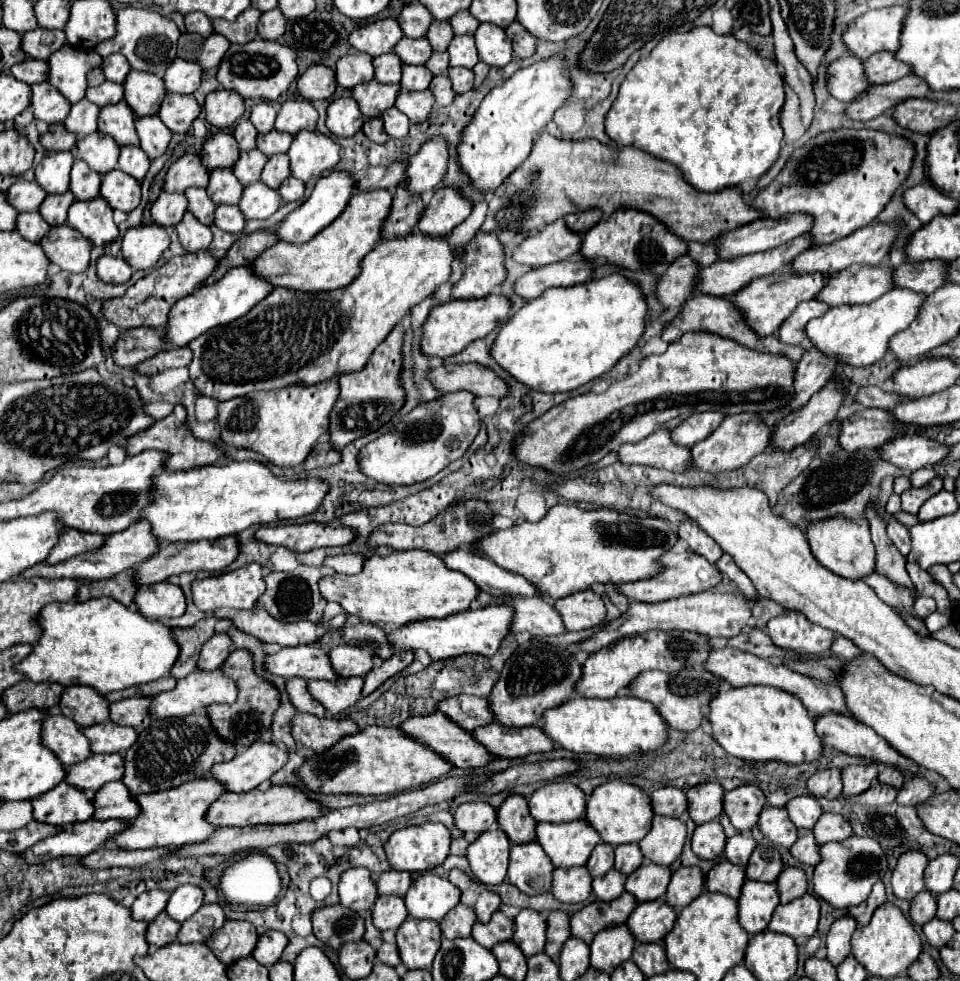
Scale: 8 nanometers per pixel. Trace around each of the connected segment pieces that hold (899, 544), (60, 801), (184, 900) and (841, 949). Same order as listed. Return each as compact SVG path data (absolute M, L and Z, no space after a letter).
M890 519L890 523L888 523L888 537L896 545L896 549L906 557L908 551L910 551L910 531L904 525L900 525L898 521Z
M66 781L58 783L48 795L32 799L34 819L52 825L68 825L70 821L86 821L94 817L92 795L68 785Z
M192 885L176 887L176 891L170 893L166 913L174 921L184 923L192 913L196 913L202 907L202 897L204 893L200 891L200 887L192 887Z
M850 915L836 919L828 931L826 947L828 947L828 961L832 965L840 965L850 955L850 937L856 929L856 921Z

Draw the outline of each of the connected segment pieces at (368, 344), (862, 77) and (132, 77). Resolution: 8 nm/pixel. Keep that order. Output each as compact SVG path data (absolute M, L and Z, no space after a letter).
M408 233L404 237L396 237L396 239L384 239L380 241L366 257L362 263L362 273L348 285L342 289L334 289L334 291L316 291L316 293L306 293L306 291L294 291L294 289L286 289L286 287L278 287L272 291L272 295L268 295L268 299L264 299L264 303L258 303L248 315L244 315L244 319L236 319L236 323L228 323L228 327L214 327L212 331L206 331L204 335L192 339L190 347L194 351L194 359L190 363L190 379L196 385L200 395L208 395L214 397L218 401L228 401L234 397L242 397L250 391L270 391L270 389L280 389L292 383L304 383L304 385L314 385L320 383L324 379L330 379L334 373L348 373L348 371L360 371L360 367L364 367L364 363L368 363L372 351L388 337L388 333L396 327L396 323L414 307L418 305L422 299L430 297L442 283L446 283L452 275L452 261L458 255L452 251L448 237L432 237L432 235L424 235L424 233Z
M844 55L828 67L828 91L844 103L852 103L870 87L872 83L864 73L862 59L854 55Z
M130 71L124 81L124 101L138 117L156 115L164 99L164 83L156 75L142 71Z

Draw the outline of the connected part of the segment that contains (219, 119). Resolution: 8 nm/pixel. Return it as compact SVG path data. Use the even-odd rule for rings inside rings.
M216 89L210 95L206 95L204 101L206 121L218 129L226 129L236 123L238 117L244 113L244 101L228 89Z

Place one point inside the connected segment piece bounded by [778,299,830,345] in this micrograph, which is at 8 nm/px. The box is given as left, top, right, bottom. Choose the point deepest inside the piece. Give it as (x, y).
(793, 332)

